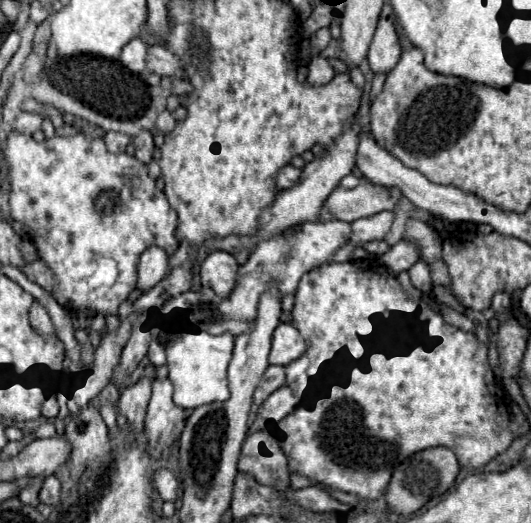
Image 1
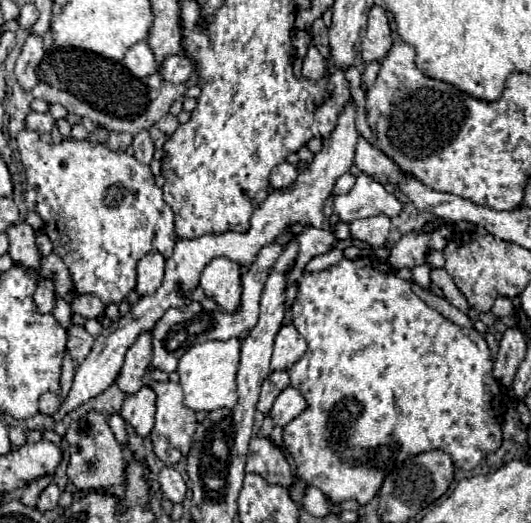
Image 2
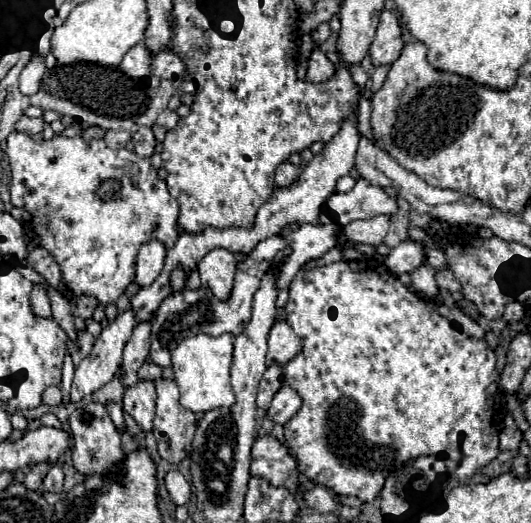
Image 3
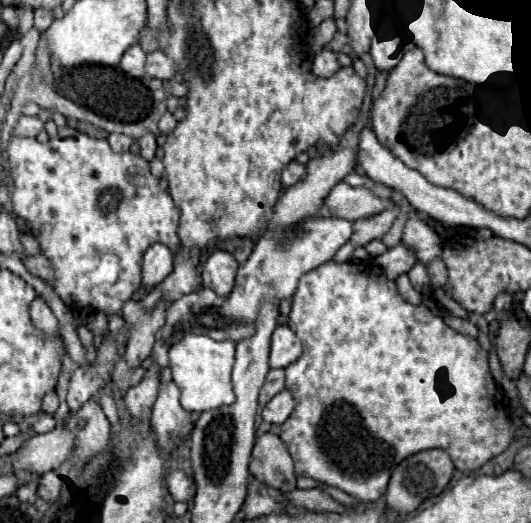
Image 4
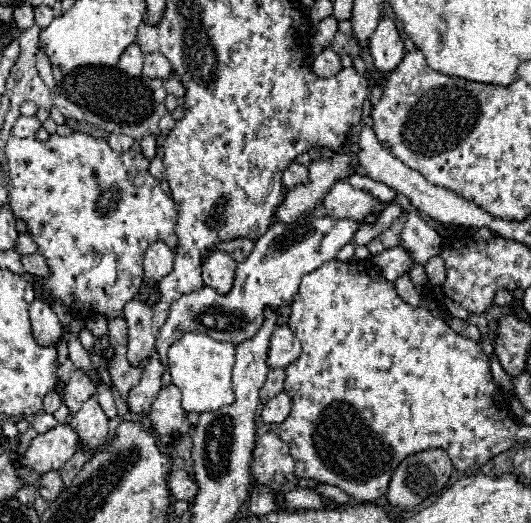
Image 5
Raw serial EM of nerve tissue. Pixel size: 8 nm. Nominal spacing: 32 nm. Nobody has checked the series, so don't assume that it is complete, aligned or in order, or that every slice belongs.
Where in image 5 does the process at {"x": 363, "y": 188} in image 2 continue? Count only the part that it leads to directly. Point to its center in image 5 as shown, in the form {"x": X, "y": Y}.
{"x": 343, "y": 202}

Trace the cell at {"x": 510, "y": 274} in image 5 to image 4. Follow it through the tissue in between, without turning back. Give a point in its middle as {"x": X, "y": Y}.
{"x": 479, "y": 271}

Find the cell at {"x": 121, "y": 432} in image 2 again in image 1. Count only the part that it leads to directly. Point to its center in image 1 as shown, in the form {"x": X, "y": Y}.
{"x": 109, "y": 415}

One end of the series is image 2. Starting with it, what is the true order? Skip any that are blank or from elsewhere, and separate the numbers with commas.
2, 3, 1, 4, 5

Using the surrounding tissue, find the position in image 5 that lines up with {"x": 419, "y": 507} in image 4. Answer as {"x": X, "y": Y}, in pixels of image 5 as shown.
{"x": 419, "y": 507}

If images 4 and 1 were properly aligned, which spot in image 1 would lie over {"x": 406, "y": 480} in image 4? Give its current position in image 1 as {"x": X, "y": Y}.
{"x": 409, "y": 479}

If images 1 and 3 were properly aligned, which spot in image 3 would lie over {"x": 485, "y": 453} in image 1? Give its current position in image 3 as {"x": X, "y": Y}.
{"x": 472, "y": 465}

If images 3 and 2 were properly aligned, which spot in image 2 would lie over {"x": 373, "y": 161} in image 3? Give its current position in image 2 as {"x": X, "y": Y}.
{"x": 373, "y": 160}

